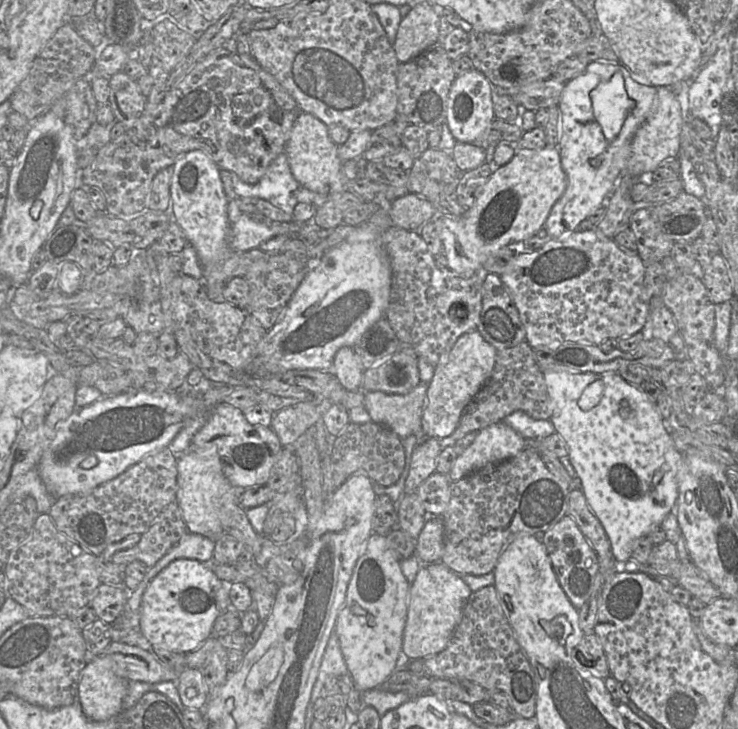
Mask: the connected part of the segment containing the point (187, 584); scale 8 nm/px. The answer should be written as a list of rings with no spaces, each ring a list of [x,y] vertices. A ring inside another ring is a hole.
[[[182,558],[172,561],[150,582],[149,586],[143,594],[140,610],[141,633],[154,647],[159,647],[177,653],[189,653],[196,650],[205,640],[210,637],[212,627],[217,617],[229,607],[231,607],[228,596],[228,587],[225,583],[229,582],[221,581],[212,570],[210,570],[204,563],[198,560]]]

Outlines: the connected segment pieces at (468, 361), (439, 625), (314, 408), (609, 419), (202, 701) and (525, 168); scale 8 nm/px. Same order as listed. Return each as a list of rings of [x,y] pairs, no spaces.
[[[476,329],[461,335],[448,354],[435,365],[433,378],[428,383],[426,405],[421,419],[426,435],[442,439],[455,431],[466,406],[491,376],[496,352]]]
[[[442,561],[421,566],[410,584],[402,653],[410,660],[417,660],[443,651],[461,620],[463,608],[471,593],[472,590],[460,576]]]
[[[299,403],[273,414],[271,428],[282,447],[292,447],[308,429],[321,419],[325,408],[317,404]]]
[[[543,371],[543,376],[551,409],[550,421],[554,425],[555,432],[564,439],[567,445],[567,456],[569,457],[570,462],[581,481],[582,492],[589,507],[604,528],[604,531],[610,542],[614,559],[617,563],[622,564],[631,559],[631,552],[634,541],[641,537],[648,536],[648,534],[655,527],[661,525],[665,516],[673,510],[678,497],[677,474],[680,463],[686,455],[680,453],[675,448],[673,440],[662,424],[663,418],[656,408],[655,403],[652,403],[646,394],[642,392],[637,386],[634,386],[625,381],[619,375],[619,373],[606,372],[602,374],[596,374],[593,372],[570,373],[565,371]]]
[[[200,669],[183,671],[176,682],[182,703],[195,710],[202,710],[209,699],[209,688]]]
[[[547,145],[542,149],[516,149],[514,157],[505,165],[496,168],[475,204],[461,216],[444,215],[435,212],[430,219],[435,221],[436,230],[442,240],[449,268],[456,272],[478,272],[487,259],[502,247],[521,242],[543,228],[555,202],[567,186],[566,174],[561,165],[557,147]]]

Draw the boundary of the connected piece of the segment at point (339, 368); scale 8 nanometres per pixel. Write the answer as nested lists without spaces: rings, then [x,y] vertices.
[[[344,346],[336,352],[332,367],[328,372],[332,373],[346,390],[356,391],[362,388],[364,370],[365,368],[354,349]]]

